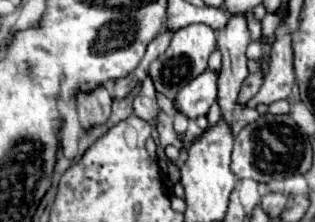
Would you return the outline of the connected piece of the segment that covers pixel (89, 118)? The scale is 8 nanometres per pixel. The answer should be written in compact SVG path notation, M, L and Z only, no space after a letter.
M96 86L90 92L78 92L78 118L82 128L92 128L108 120L112 98L104 86Z

